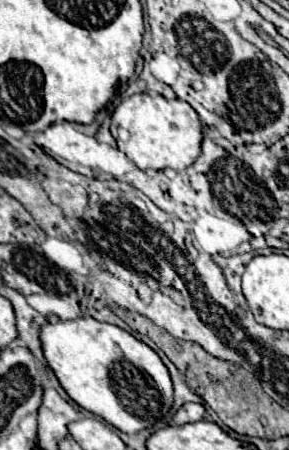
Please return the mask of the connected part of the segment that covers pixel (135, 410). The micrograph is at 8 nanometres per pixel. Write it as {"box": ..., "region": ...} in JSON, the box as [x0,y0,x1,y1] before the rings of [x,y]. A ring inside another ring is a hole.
{"box":[39,316,173,434],"region":[[[81,316],[75,320],[59,320],[55,324],[45,322],[41,326],[39,338],[43,346],[43,356],[69,398],[81,408],[93,412],[95,416],[105,418],[105,422],[113,424],[117,430],[125,434],[135,434],[143,428],[153,426],[169,412],[173,404],[173,384],[167,366],[161,362],[155,350],[131,336],[127,330],[107,322],[99,322],[91,316]]]}

